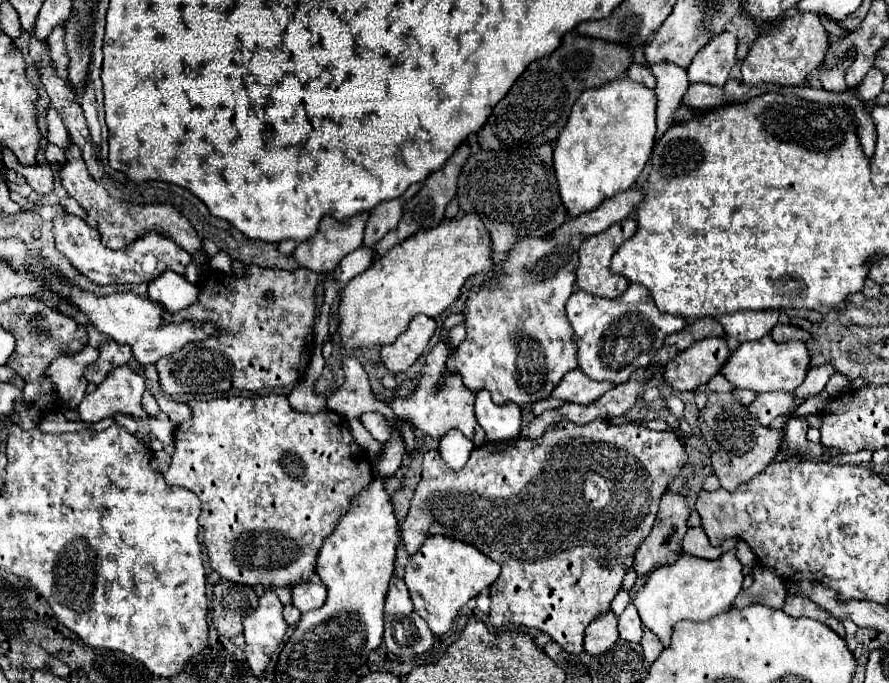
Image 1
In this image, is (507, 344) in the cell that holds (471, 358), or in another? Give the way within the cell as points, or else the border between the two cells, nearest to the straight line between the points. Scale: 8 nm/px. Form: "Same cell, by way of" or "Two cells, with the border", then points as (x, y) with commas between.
Same cell, by way of (487, 350)

